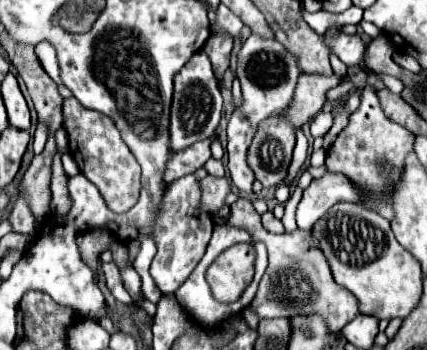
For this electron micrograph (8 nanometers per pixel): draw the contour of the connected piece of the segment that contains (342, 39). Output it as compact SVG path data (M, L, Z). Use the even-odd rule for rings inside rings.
M340 33L336 37L326 37L326 45L344 61L346 67L360 67L366 59L366 43L358 35Z

